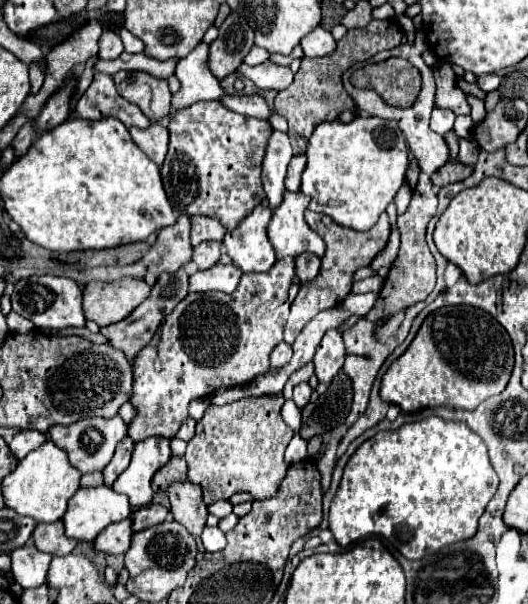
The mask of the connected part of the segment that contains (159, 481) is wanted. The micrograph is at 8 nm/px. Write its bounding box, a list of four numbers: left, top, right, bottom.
[153,457,187,491]

